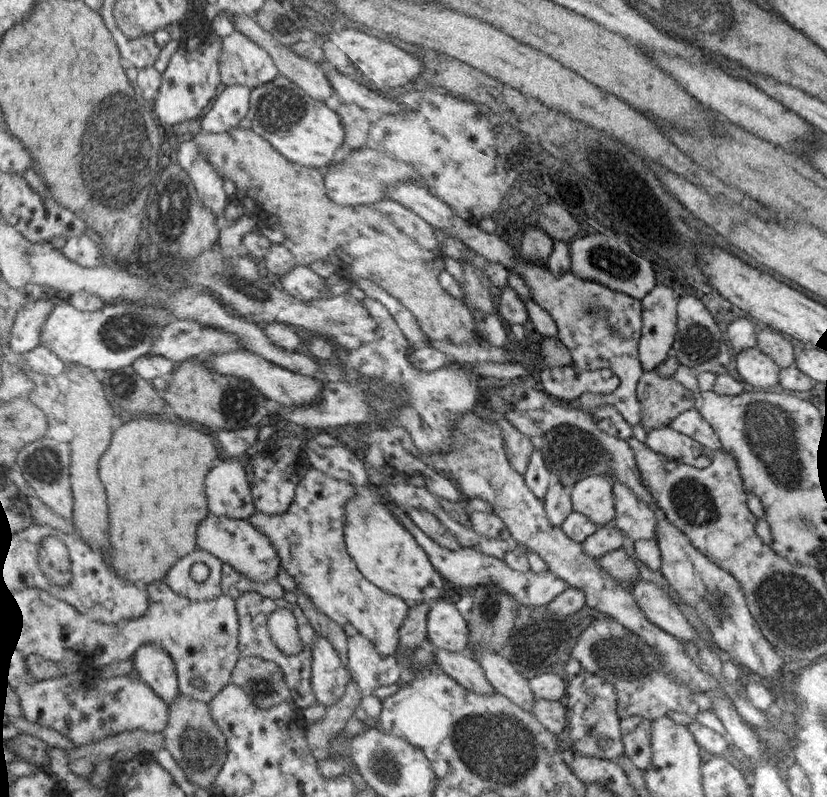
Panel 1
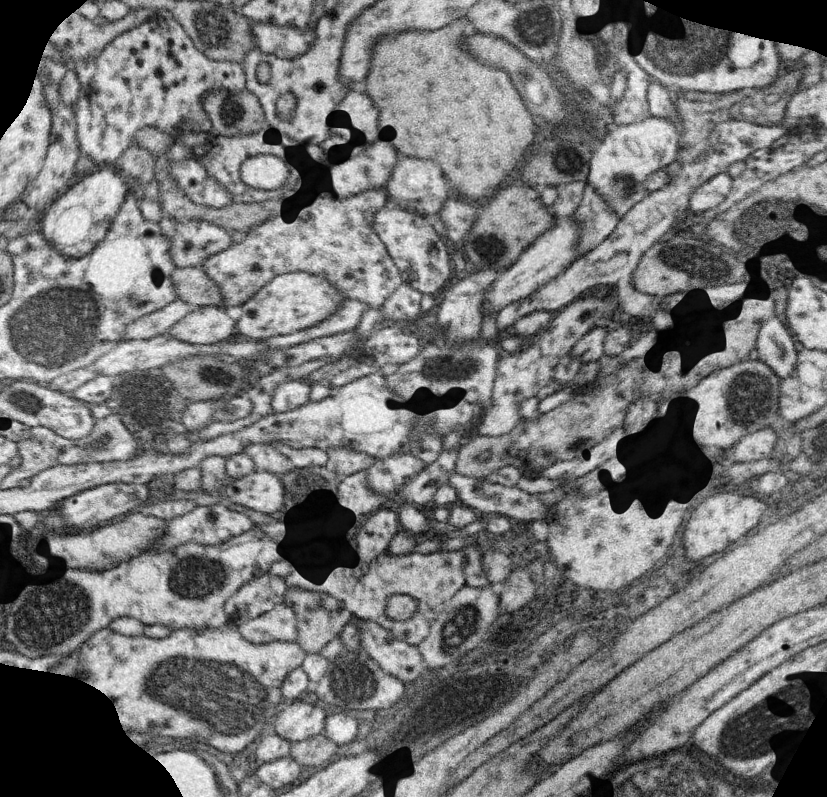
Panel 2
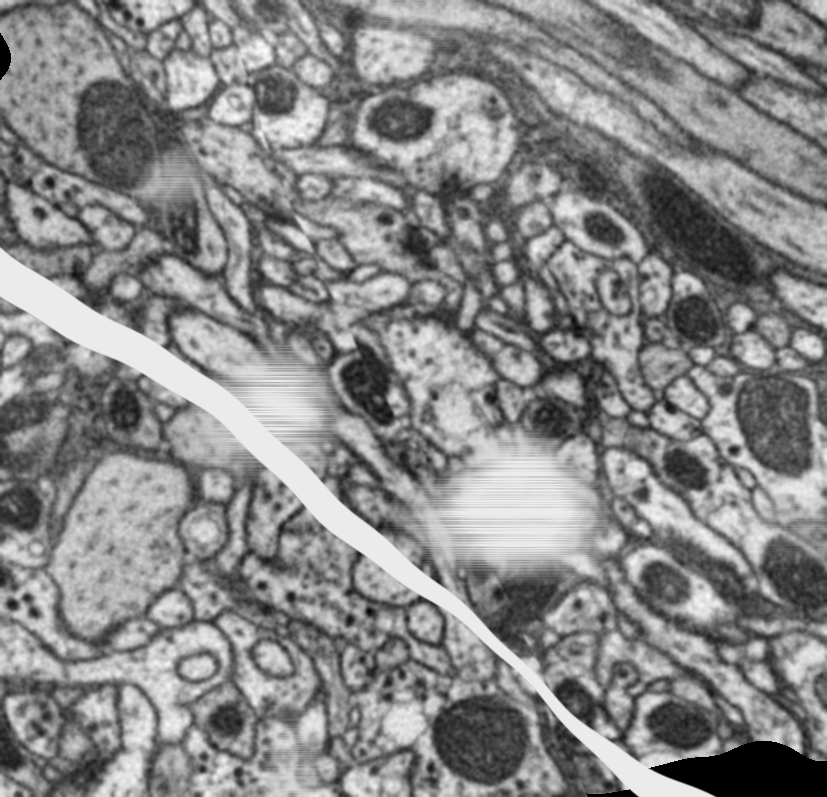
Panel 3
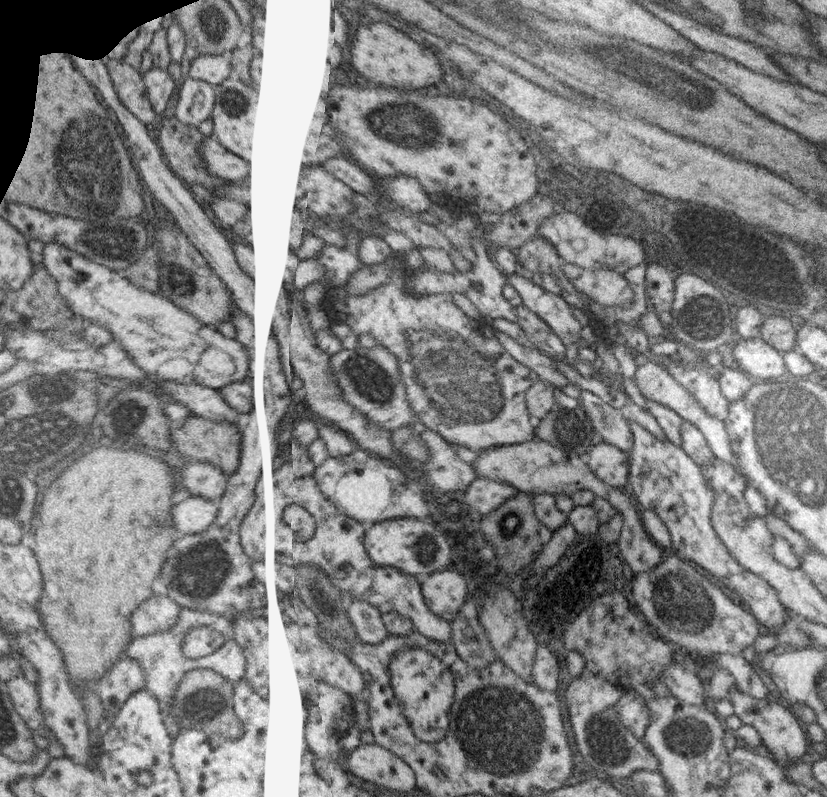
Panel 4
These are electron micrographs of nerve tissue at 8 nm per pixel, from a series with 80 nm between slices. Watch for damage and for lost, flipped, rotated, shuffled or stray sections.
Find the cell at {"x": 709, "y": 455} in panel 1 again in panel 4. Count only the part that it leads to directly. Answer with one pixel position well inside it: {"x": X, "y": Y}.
{"x": 694, "y": 442}

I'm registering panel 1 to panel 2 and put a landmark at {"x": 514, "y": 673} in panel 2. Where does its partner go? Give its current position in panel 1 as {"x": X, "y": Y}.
{"x": 601, "y": 171}

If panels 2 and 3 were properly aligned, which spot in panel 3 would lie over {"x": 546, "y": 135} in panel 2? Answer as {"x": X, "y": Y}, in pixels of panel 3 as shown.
{"x": 106, "y": 435}

